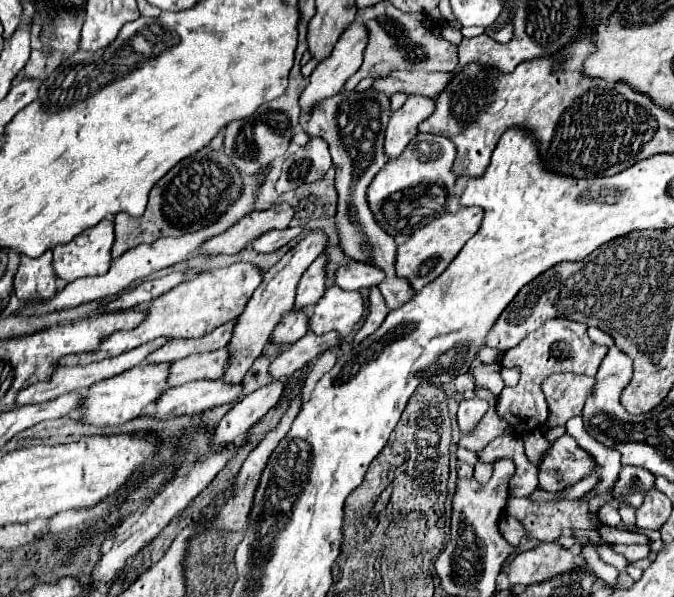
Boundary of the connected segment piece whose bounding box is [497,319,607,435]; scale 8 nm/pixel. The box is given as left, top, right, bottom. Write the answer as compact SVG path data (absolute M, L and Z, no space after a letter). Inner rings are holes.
M569 319L547 321L541 329L537 329L535 333L529 333L517 347L505 351L501 365L507 365L507 367L517 365L521 369L521 379L515 387L503 387L497 399L497 415L505 419L517 435L523 435L529 429L543 425L545 419L549 417L549 407L547 407L541 383L549 375L563 373L563 371L595 375L605 355L607 355L607 347L593 345L587 337L587 327L583 323L575 323ZM517 423L525 423L525 425L517 425Z

